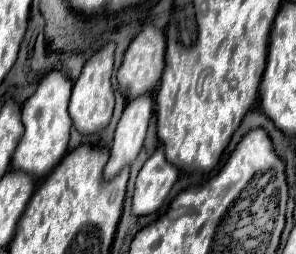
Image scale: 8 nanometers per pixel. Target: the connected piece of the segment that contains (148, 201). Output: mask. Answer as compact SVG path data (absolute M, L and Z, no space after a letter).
M159 146L153 156L143 164L135 182L135 216L147 216L161 208L171 186L175 184L179 170L165 160L163 146Z

